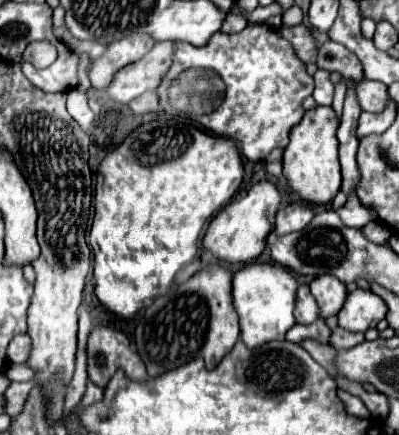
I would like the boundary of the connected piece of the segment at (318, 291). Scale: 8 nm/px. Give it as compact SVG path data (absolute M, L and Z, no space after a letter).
M319 275L311 281L311 293L315 295L321 317L331 317L337 315L347 299L347 289L339 279L333 279L331 275Z

